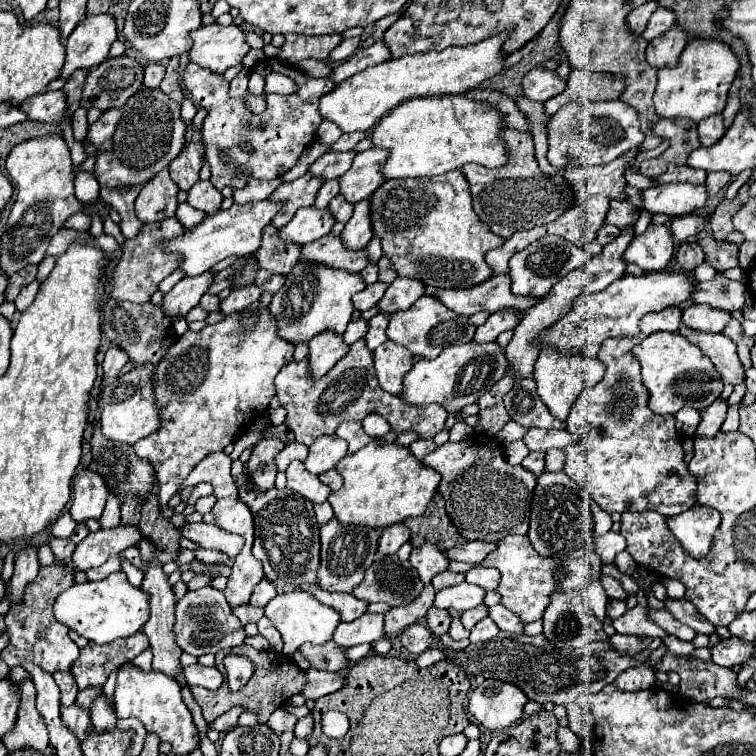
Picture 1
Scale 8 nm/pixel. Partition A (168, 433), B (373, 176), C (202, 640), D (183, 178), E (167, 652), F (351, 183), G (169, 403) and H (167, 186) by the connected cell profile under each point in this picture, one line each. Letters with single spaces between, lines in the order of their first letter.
A G
B F
C
D
E
H

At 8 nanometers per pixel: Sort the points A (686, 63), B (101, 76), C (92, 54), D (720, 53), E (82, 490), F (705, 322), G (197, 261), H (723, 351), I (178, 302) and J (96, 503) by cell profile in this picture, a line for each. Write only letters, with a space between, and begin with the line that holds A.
A D
B
C
E J
F
G
H
I

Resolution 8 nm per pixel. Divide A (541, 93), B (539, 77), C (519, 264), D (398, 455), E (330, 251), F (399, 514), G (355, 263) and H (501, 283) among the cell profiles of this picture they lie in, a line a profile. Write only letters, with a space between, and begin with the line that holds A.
A B
C
D F
E G
H

